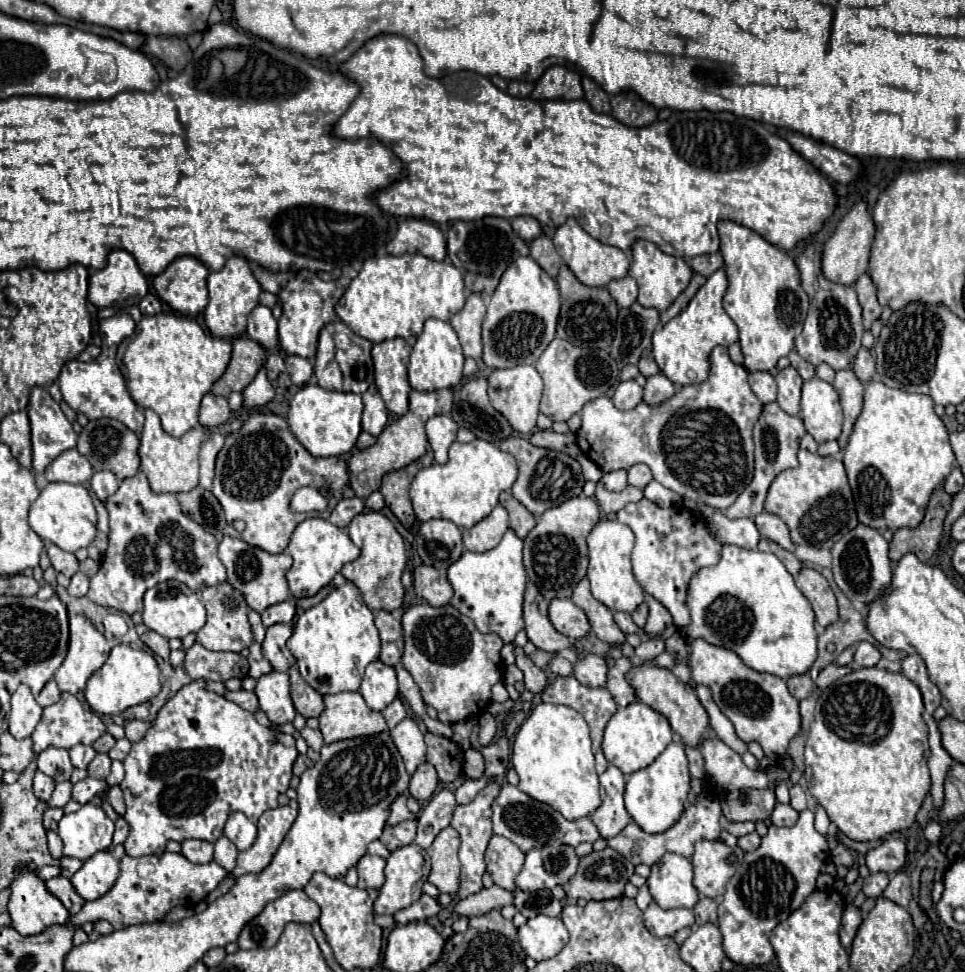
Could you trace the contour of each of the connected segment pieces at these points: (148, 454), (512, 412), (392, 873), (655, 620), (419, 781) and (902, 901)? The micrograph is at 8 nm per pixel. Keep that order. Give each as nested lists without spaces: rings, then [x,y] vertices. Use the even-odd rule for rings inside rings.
[[[146,409],[144,415],[146,415],[146,423],[140,435],[138,457],[140,457],[140,469],[148,477],[152,491],[154,493],[182,493],[182,491],[194,489],[198,485],[198,453],[200,453],[202,441],[206,439],[206,429],[194,427],[184,437],[176,439],[162,429],[160,419],[154,411]]]
[[[518,365],[516,369],[494,369],[488,377],[488,395],[492,407],[508,419],[508,423],[518,435],[528,437],[534,431],[536,417],[540,413],[538,405],[542,395],[542,379],[532,365]]]
[[[412,843],[412,845],[406,845],[406,847],[400,847],[396,849],[388,861],[386,861],[386,883],[382,885],[382,889],[378,891],[378,899],[374,901],[374,913],[376,915],[394,915],[398,913],[400,909],[404,907],[410,907],[414,901],[420,899],[422,895],[422,865],[424,865],[424,857],[420,853],[422,849]]]
[[[646,595],[646,603],[650,607],[650,615],[648,615],[648,621],[646,621],[646,627],[644,627],[644,633],[646,635],[652,635],[652,637],[660,637],[664,633],[664,629],[668,625],[672,625],[672,615],[668,613],[668,609],[658,603],[654,597]]]
[[[422,763],[422,765],[416,769],[416,773],[412,775],[412,779],[410,779],[410,795],[412,795],[416,801],[424,803],[424,801],[428,801],[428,799],[434,795],[436,787],[438,787],[436,769],[434,769],[430,763]]]
[[[898,871],[890,883],[888,889],[884,889],[884,897],[898,903],[900,907],[908,907],[908,903],[912,901],[912,883],[910,877],[904,871]]]

